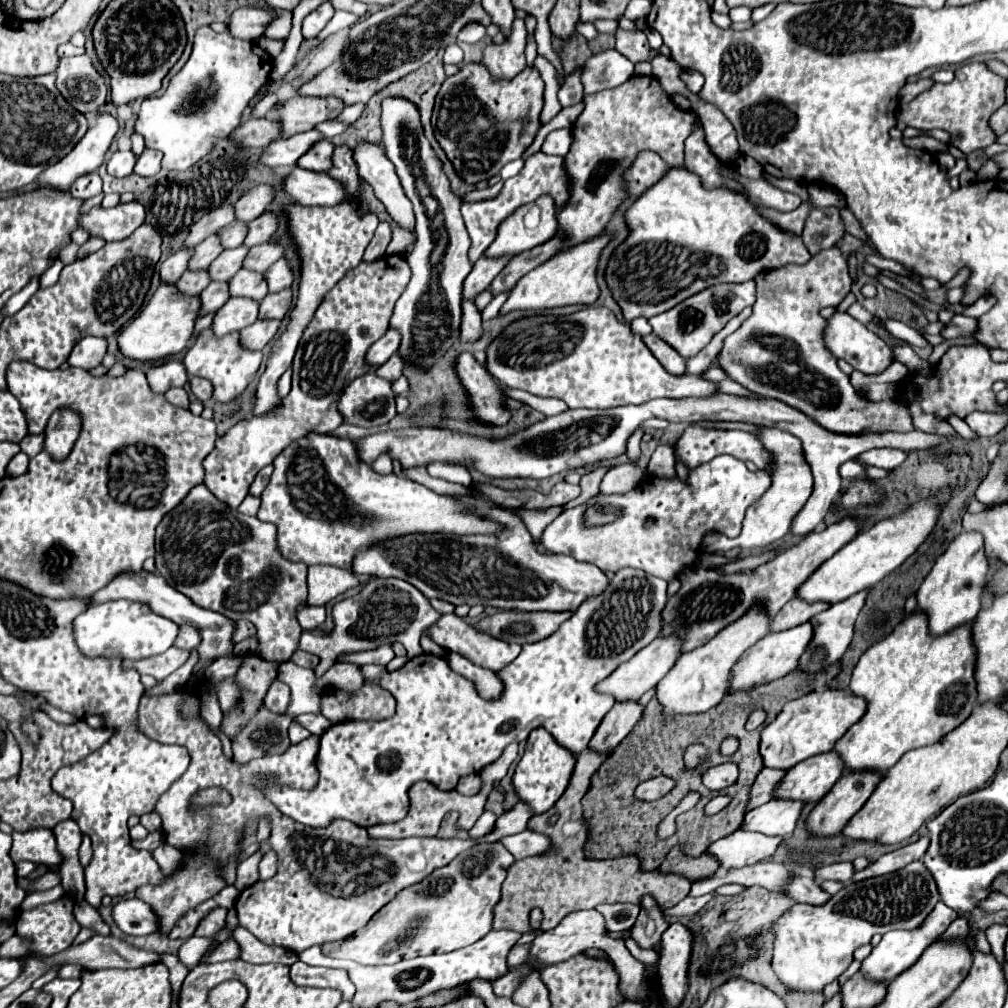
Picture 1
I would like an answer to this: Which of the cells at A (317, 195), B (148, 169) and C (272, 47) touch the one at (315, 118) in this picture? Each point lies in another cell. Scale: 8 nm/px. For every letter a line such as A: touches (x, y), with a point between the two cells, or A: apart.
A: apart
B: apart
C: apart

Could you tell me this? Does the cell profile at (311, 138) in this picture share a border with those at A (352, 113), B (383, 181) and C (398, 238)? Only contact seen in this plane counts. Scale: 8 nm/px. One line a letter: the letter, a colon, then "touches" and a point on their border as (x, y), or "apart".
A: apart
B: apart
C: apart

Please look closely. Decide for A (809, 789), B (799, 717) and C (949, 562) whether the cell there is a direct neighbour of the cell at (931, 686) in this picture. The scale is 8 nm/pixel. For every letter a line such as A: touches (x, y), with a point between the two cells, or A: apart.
A: touches (841, 758)
B: touches (858, 719)
C: touches (942, 633)

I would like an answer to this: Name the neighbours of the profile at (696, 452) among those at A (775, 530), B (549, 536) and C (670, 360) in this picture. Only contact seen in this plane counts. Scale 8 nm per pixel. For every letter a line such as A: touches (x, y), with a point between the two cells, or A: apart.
A: touches (765, 449)
B: touches (717, 456)
C: apart

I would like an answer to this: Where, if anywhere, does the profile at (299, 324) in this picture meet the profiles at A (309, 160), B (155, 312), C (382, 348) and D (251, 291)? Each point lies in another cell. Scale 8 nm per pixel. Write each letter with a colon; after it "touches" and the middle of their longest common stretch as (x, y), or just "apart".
A: touches (332, 159)
B: apart
C: apart
D: apart

